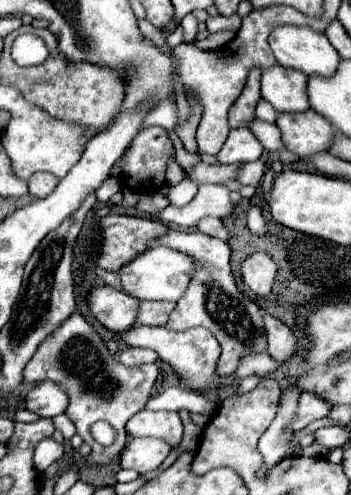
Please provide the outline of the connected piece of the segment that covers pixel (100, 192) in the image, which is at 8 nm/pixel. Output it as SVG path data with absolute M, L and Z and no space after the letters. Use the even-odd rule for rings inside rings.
M109 177L102 186L96 191L96 197L102 202L107 202L110 198L122 189L122 185L119 183L119 179L114 177ZM110 179L110 180L108 180ZM117 179L117 180L113 180Z

